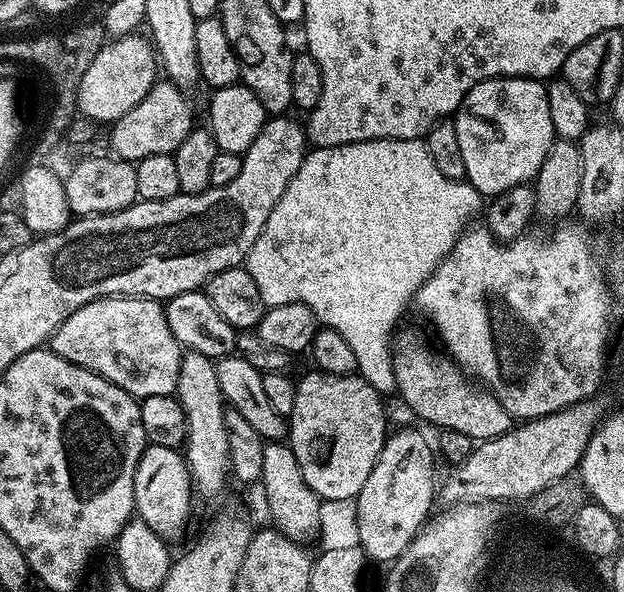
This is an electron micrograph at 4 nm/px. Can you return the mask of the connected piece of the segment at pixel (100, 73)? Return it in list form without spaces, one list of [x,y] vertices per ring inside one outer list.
[[[138,33],[126,34],[123,38],[112,37],[110,41],[99,47],[97,56],[93,56],[93,64],[81,76],[79,93],[77,95],[77,110],[80,115],[94,119],[98,124],[114,124],[118,118],[125,116],[150,92],[157,81],[157,55],[152,43],[146,37],[139,38]]]

